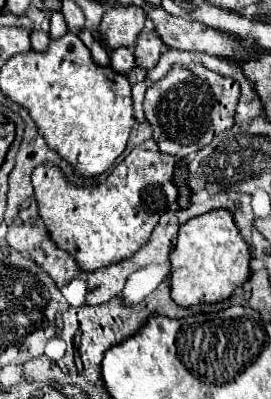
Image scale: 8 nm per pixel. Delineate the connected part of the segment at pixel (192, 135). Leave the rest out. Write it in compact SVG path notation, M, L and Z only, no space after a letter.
M175 64L171 72L145 92L145 118L153 128L153 140L159 150L177 158L207 146L215 136L233 126L233 114L239 98L239 86L233 78L213 74L203 66Z

